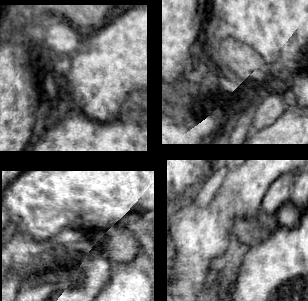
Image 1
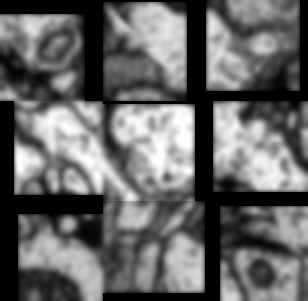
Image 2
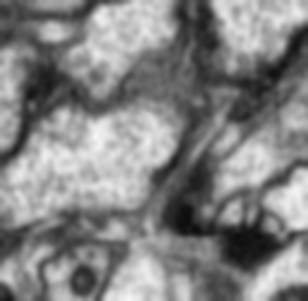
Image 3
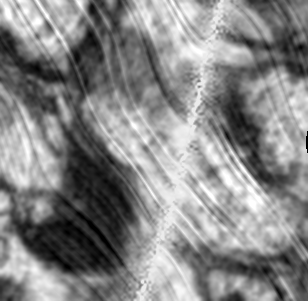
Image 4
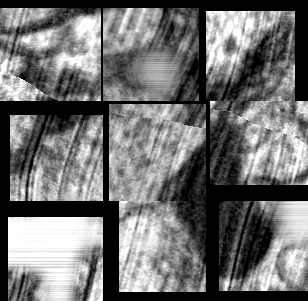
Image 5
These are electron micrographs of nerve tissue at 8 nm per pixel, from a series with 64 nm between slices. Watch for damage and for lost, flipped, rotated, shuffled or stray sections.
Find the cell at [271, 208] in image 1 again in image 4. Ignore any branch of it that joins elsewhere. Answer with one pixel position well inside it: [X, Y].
[41, 206]

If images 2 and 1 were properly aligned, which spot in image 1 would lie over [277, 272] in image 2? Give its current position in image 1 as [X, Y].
[41, 297]

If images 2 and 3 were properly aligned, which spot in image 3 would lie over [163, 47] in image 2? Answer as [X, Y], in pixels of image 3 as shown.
[139, 31]

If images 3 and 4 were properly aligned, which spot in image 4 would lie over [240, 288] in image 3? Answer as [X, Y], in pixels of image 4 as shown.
[93, 289]

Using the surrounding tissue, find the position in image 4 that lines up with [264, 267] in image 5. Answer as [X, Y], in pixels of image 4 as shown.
[22, 258]

